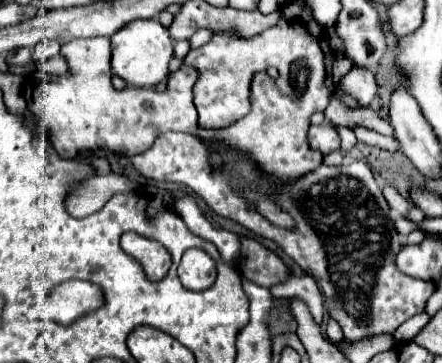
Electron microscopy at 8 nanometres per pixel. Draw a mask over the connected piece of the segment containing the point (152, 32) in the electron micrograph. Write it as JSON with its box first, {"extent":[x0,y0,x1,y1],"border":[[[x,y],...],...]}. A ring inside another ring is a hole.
{"extent":[111,19,173,87],"border":[[[139,19],[125,25],[115,37],[111,37],[111,65],[115,75],[125,83],[137,87],[155,87],[167,77],[167,65],[173,57],[173,43],[169,31],[157,19]]]}

